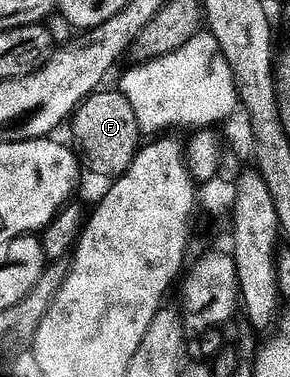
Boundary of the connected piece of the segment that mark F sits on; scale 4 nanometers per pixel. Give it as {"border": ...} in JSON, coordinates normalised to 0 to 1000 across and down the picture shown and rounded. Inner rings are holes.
{"border":[[[414,239],[334,241],[314,249],[262,292],[248,313],[248,366],[269,377],[262,398],[286,432],[307,446],[410,446],[431,451],[476,406],[490,353],[455,276]]]}

